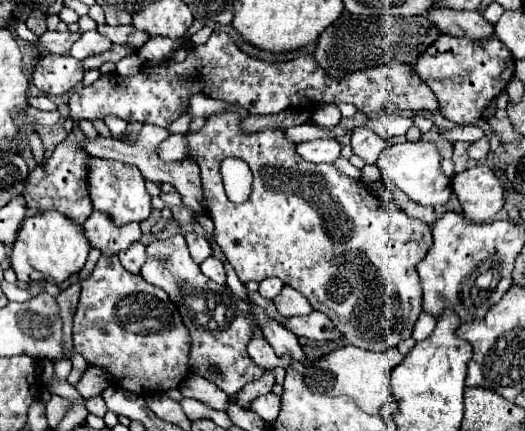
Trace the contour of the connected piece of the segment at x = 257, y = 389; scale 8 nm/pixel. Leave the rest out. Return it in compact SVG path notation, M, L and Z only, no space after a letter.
M267 369L267 371L265 371L257 381L251 381L249 385L245 385L245 387L237 393L237 397L239 397L237 405L239 405L239 407L243 407L243 409L249 409L251 401L253 401L253 399L257 399L259 395L271 393L273 385L275 385L275 373L273 373L271 369Z

